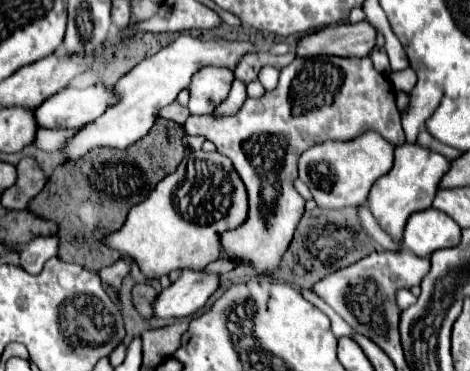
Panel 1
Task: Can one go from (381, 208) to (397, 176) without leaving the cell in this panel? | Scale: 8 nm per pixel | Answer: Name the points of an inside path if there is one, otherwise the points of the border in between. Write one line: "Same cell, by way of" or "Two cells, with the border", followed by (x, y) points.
Same cell, by way of (393, 193)

